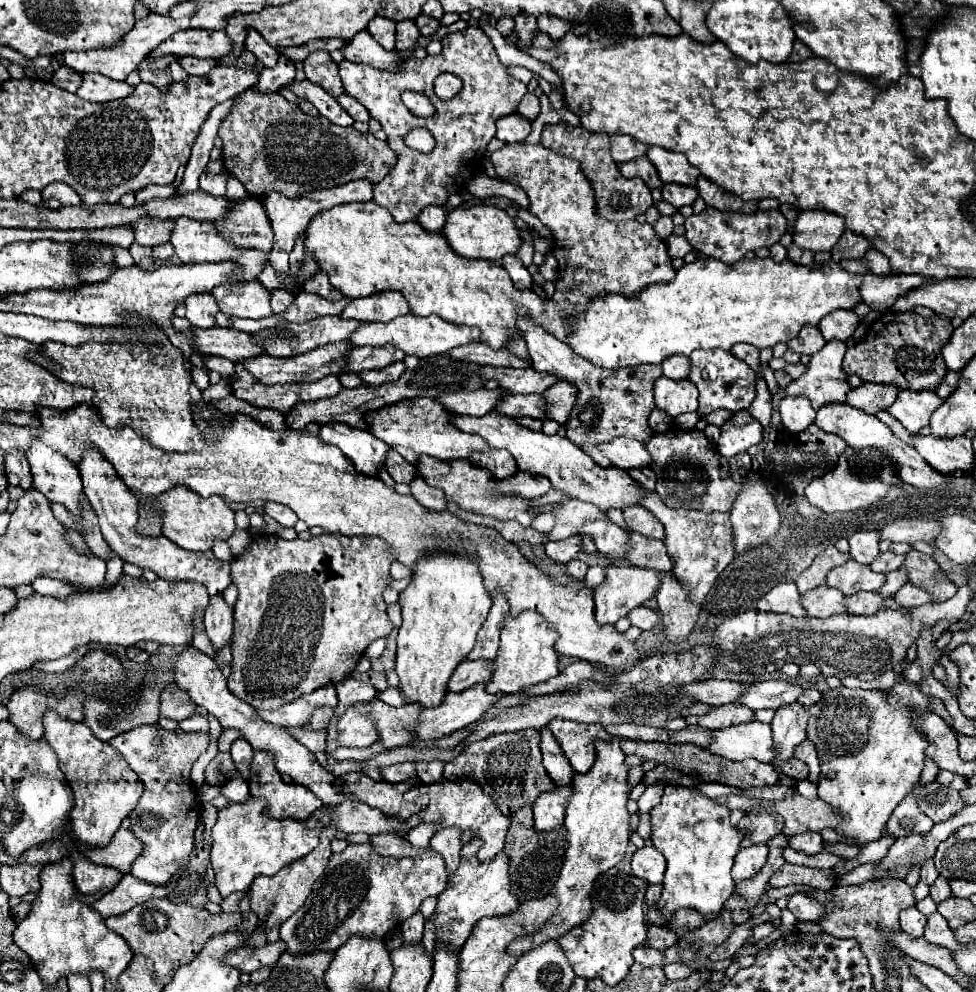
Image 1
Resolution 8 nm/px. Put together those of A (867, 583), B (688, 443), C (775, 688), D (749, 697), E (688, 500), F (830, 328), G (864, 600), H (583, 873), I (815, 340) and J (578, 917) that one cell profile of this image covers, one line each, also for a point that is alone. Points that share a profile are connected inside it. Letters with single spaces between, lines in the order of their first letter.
A
B E
C D
F
G
H J
I

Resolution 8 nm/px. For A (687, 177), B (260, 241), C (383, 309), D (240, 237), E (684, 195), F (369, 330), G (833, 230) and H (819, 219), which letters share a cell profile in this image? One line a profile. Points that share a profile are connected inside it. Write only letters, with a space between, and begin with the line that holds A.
A
B D
C
E
F
G H

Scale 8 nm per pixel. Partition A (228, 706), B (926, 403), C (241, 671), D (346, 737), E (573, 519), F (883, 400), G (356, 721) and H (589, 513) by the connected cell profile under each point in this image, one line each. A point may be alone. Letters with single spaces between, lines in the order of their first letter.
A
B
C
D G
E H
F

